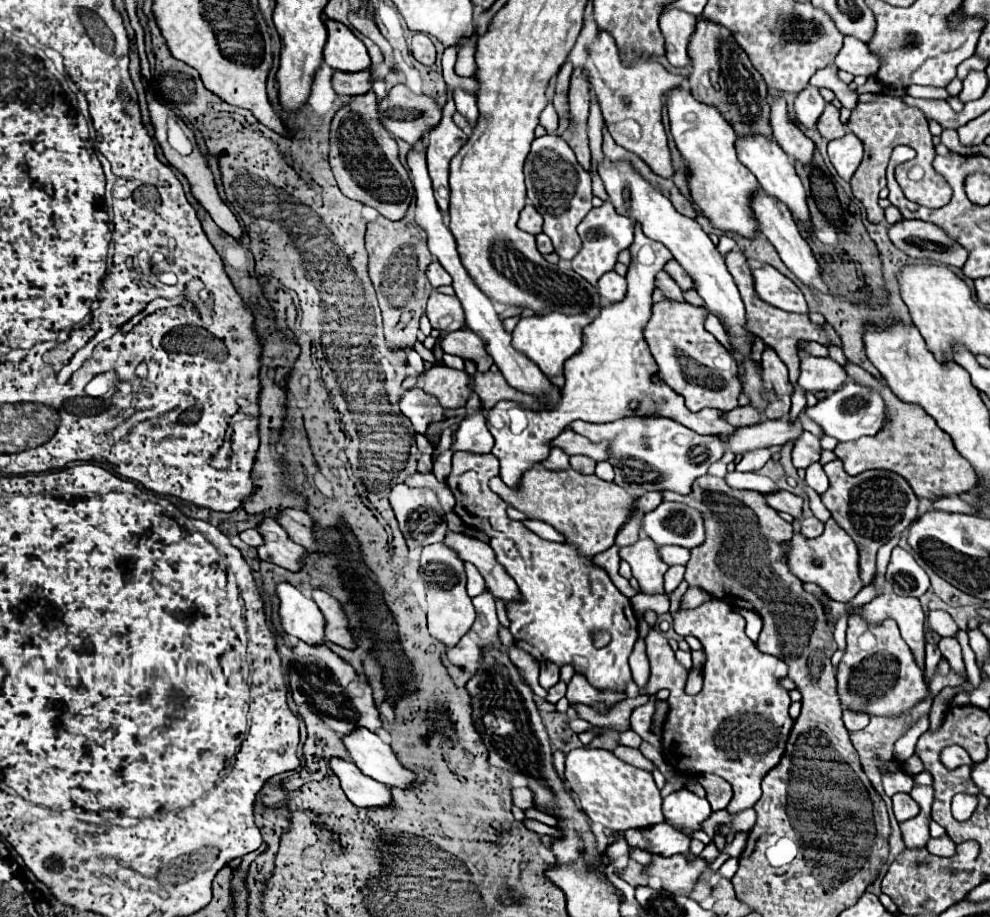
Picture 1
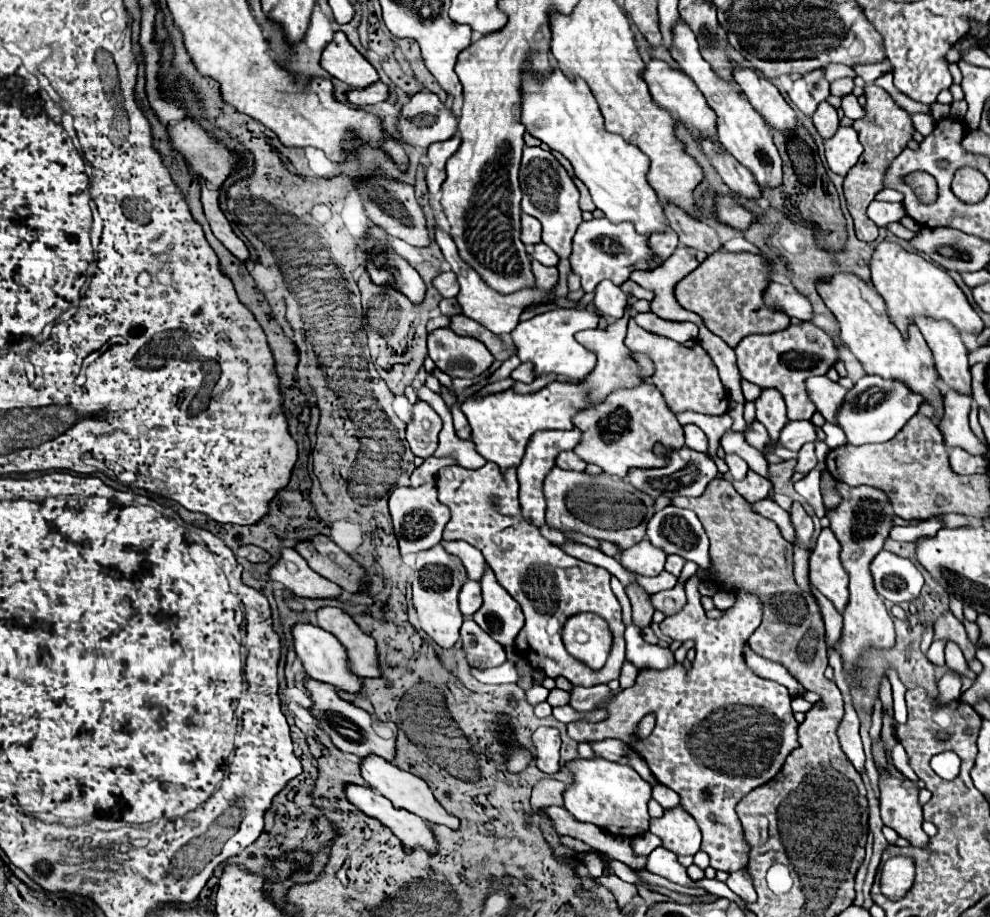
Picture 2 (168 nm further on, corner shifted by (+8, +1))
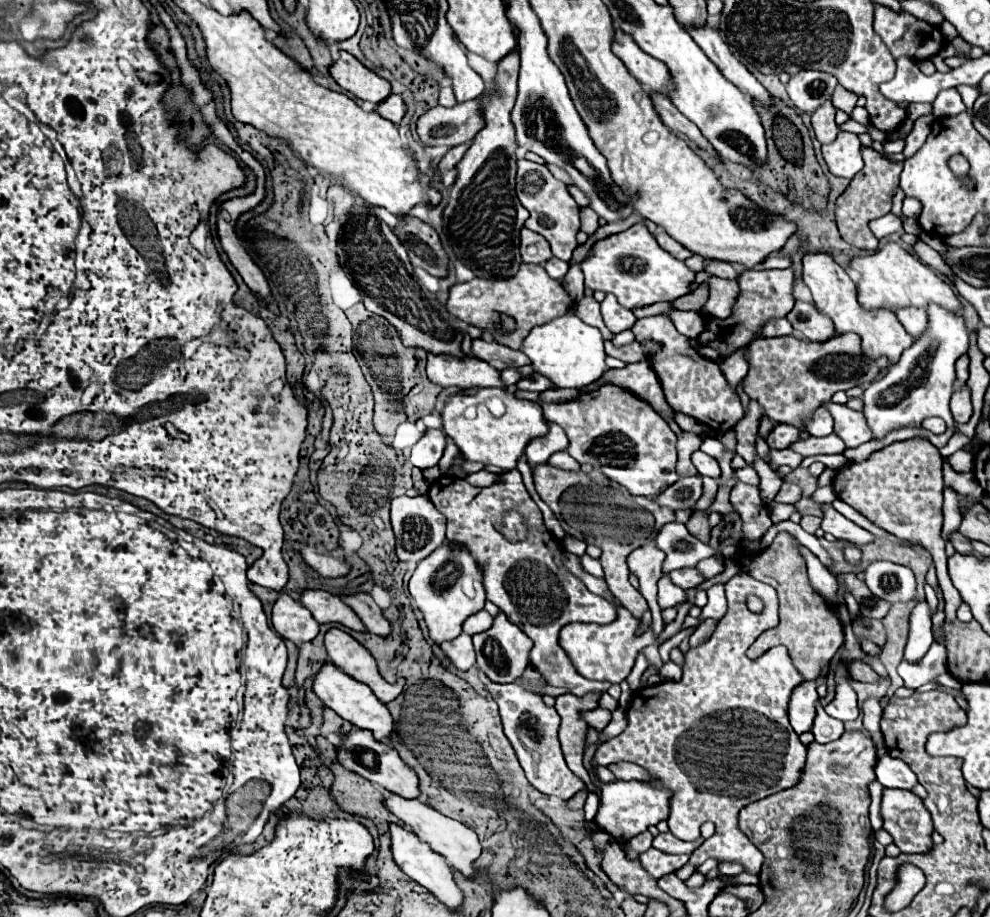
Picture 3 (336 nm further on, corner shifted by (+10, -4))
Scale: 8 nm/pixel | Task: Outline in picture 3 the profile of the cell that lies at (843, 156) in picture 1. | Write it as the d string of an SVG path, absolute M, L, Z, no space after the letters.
M838 132L832 144L822 146L822 156L834 176L842 176L848 180L854 178L854 174L858 174L864 166L860 154L860 140L856 134L850 132Z

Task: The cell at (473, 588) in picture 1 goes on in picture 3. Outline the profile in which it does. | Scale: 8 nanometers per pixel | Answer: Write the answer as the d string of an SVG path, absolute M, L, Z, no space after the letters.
M480 610L480 612L476 612L476 614L472 614L472 616L466 618L464 632L472 636L472 634L478 634L480 630L488 630L490 624L492 624L492 616L486 610Z

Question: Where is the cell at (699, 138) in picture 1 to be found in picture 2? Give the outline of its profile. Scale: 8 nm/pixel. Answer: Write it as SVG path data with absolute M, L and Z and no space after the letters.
M650 57L650 61L646 63L644 71L642 71L642 79L648 83L650 87L650 93L652 93L652 99L664 107L666 111L670 113L678 113L680 121L690 129L690 133L696 137L702 135L702 137L710 137L710 139L716 139L716 119L714 119L714 113L712 109L708 107L706 99L702 97L702 93L698 93L698 87L694 85L694 81L690 81L690 77L686 77L680 69L674 69L670 67L668 63L660 61L660 59L654 59Z

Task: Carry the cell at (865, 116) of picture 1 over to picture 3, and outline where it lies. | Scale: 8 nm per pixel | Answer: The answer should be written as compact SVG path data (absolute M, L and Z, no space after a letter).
M862 146L862 156L864 156L864 168L860 170L860 174L852 178L848 188L836 200L836 222L842 238L850 246L860 250L876 250L878 238L870 232L868 222L890 212L892 196L898 190L898 176L902 170L902 162L892 162L886 158L886 154L874 152L874 148L870 146Z

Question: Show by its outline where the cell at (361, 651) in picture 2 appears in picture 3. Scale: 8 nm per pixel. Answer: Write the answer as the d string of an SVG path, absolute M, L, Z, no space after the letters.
M334 626L326 632L324 644L328 650L328 658L336 662L346 674L370 686L370 690L376 694L378 700L390 702L402 692L404 686L392 686L380 676L372 654L348 632Z

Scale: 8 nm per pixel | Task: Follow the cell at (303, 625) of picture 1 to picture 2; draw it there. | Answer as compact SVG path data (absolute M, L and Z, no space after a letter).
M298 623L294 627L294 647L296 647L296 655L298 659L302 661L306 673L312 677L312 679L318 679L322 683L328 683L328 685L334 685L338 691L346 691L346 693L360 693L364 683L358 675L354 675L348 667L348 657L346 657L346 649L342 649L342 643L326 633L322 627L316 627L316 625L304 625L304 623Z

